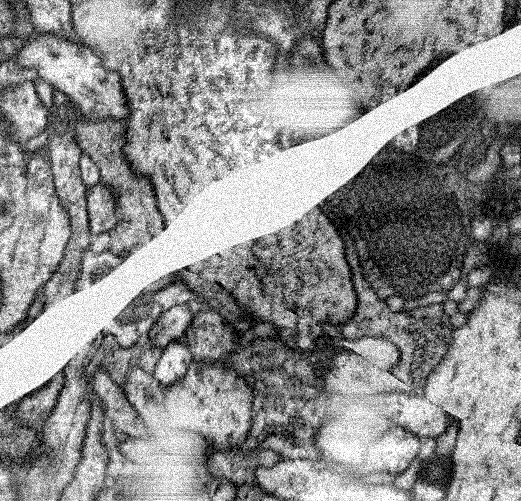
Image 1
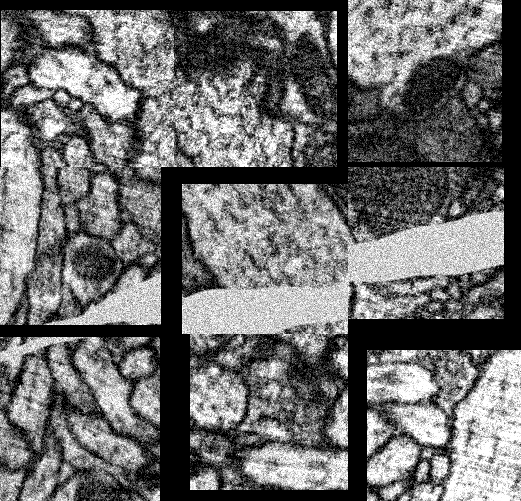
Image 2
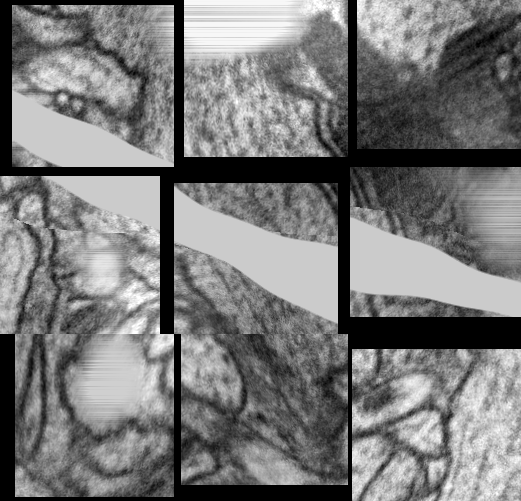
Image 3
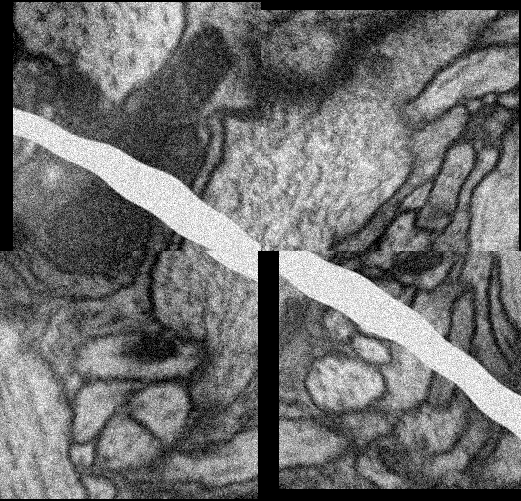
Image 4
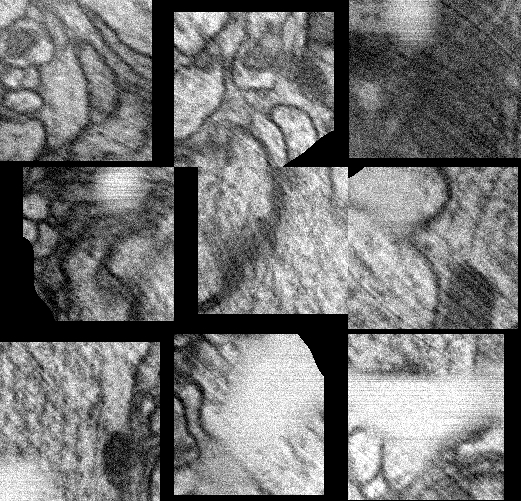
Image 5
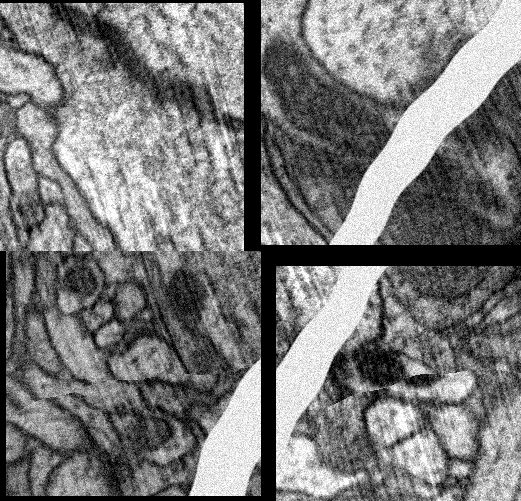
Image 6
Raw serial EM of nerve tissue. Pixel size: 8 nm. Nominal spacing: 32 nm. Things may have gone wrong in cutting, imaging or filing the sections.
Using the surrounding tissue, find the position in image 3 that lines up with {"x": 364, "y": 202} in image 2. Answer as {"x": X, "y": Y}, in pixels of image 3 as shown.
{"x": 383, "y": 185}

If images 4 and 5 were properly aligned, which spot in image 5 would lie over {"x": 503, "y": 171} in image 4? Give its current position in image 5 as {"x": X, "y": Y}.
{"x": 215, "y": 400}

